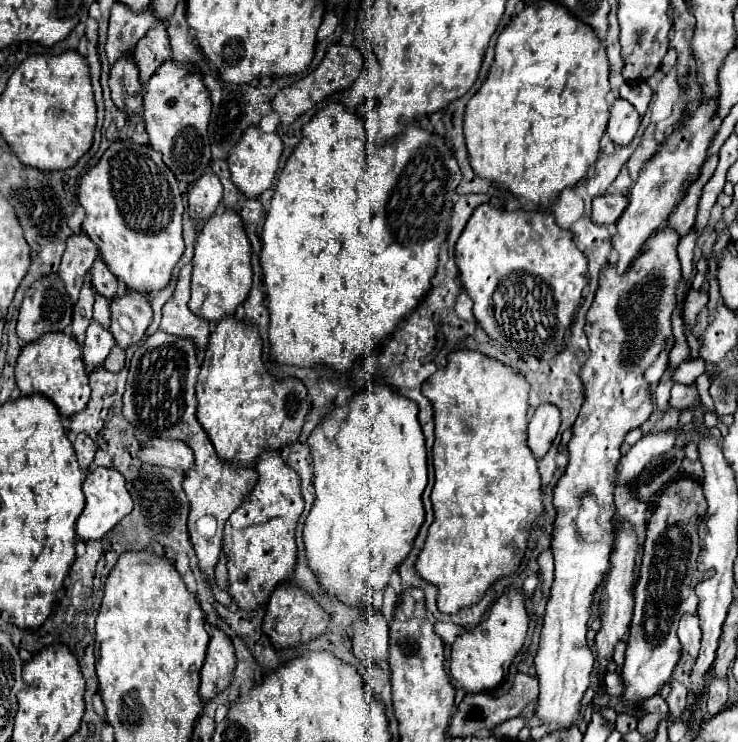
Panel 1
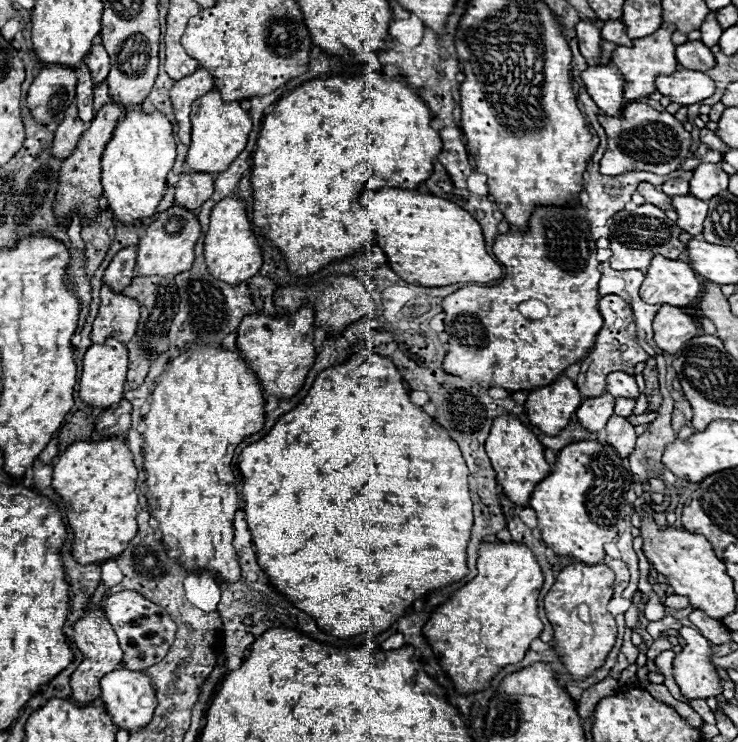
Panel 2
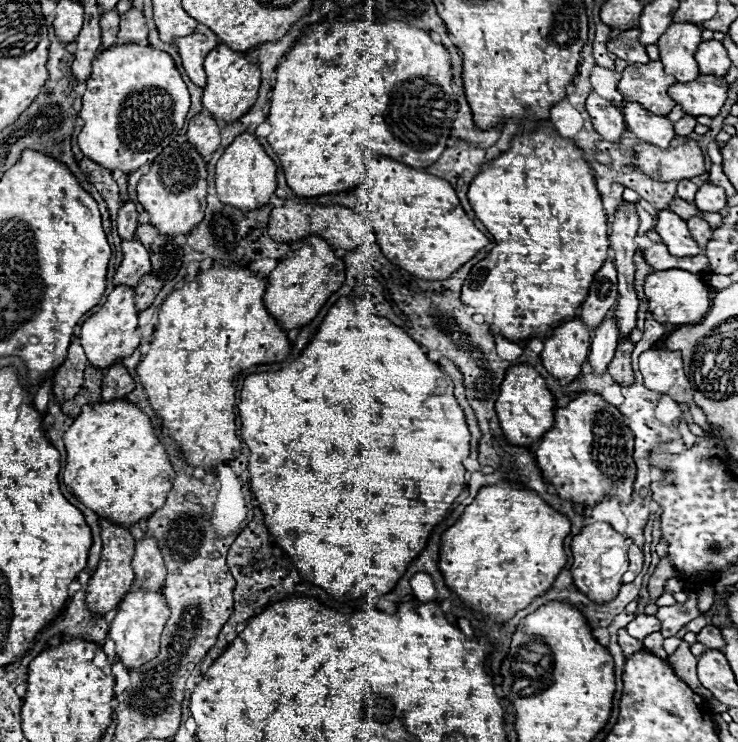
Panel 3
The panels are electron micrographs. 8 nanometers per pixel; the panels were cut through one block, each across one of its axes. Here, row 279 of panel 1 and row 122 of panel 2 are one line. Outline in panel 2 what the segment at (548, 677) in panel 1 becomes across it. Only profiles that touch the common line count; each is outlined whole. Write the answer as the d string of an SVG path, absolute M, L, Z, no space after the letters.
M632 102L626 104L622 118L598 116L598 122L602 124L608 136L608 148L600 160L600 174L604 176L618 176L632 170L644 170L644 172L654 172L658 176L666 176L674 172L690 154L690 144L692 144L690 132L686 132L682 122L678 122L660 104L656 110L654 106Z

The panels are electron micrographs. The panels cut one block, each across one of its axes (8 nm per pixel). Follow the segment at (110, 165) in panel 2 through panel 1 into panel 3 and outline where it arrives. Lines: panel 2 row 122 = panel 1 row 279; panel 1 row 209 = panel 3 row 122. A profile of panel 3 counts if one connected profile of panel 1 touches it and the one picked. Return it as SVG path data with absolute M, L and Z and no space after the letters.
M112 44L92 60L92 74L86 80L86 92L82 96L80 118L84 120L84 126L78 134L78 146L90 160L108 170L134 172L140 166L152 164L154 158L178 136L188 108L190 94L170 54L150 44Z

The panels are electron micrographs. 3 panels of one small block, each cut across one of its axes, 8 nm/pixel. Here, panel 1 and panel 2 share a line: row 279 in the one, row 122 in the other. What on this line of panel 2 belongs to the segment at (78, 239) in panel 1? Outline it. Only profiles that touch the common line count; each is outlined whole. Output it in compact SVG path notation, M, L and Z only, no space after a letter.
M72 102L66 110L66 116L64 120L60 122L58 130L56 130L56 136L54 136L54 148L52 148L52 154L56 158L68 158L72 154L72 150L76 148L78 144L78 138L84 134L86 126L84 122L78 118L78 108L76 108L76 102Z

